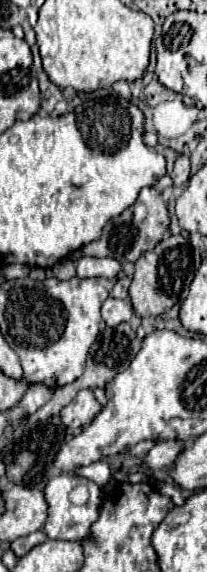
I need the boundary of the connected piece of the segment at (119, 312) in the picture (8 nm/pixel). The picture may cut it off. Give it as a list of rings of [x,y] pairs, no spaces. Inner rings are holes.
[[[108,298],[102,304],[102,318],[108,326],[118,326],[120,322],[128,322],[134,316],[132,306],[128,300],[118,300],[118,298]]]

